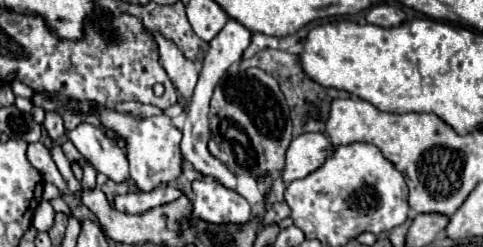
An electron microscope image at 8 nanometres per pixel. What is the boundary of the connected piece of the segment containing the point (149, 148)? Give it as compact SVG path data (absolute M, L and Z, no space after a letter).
M102 109L98 111L100 121L116 131L126 141L126 155L130 161L130 179L136 185L138 191L150 193L162 183L170 183L176 177L182 175L182 163L184 157L180 155L180 129L172 125L172 119L168 115L160 117L148 117L148 119L134 119L128 113L116 113L114 109Z

